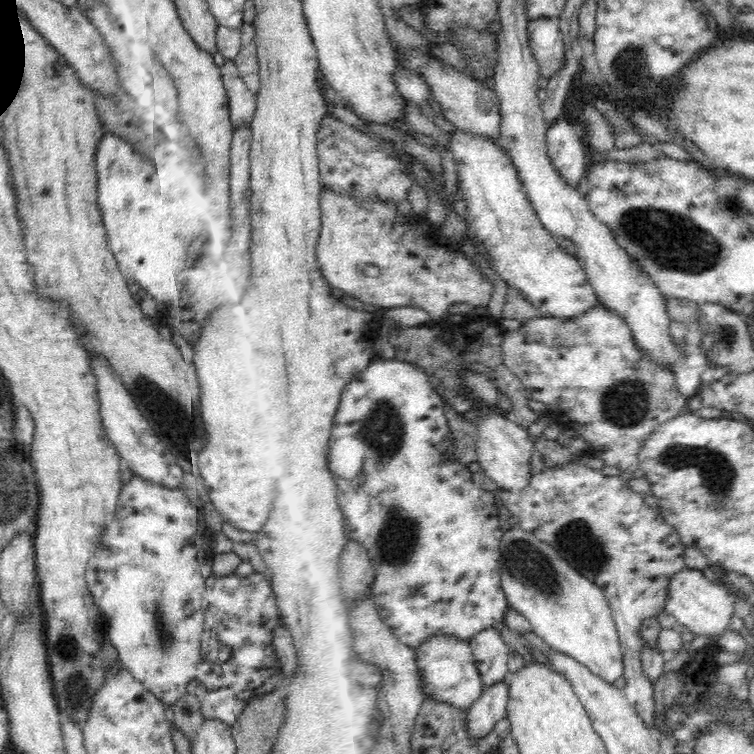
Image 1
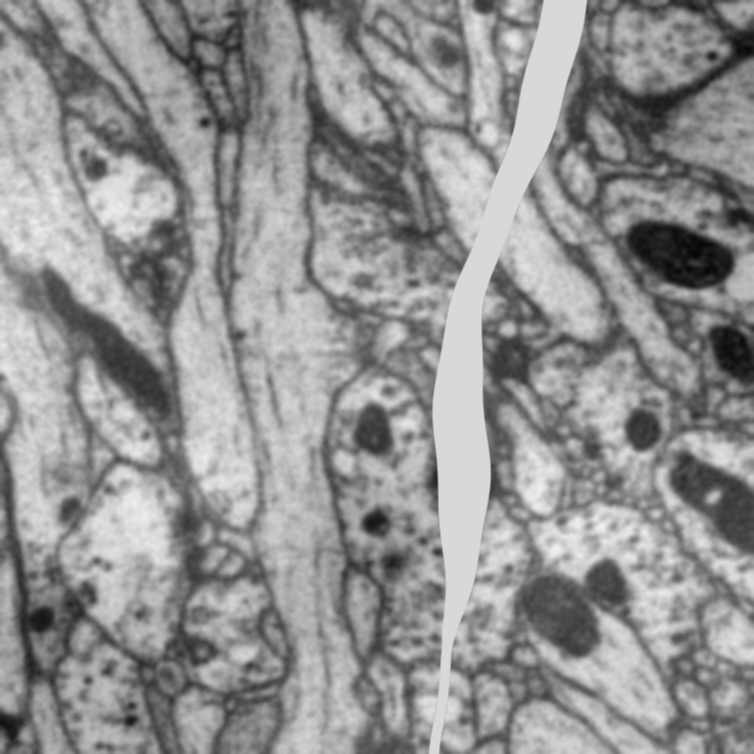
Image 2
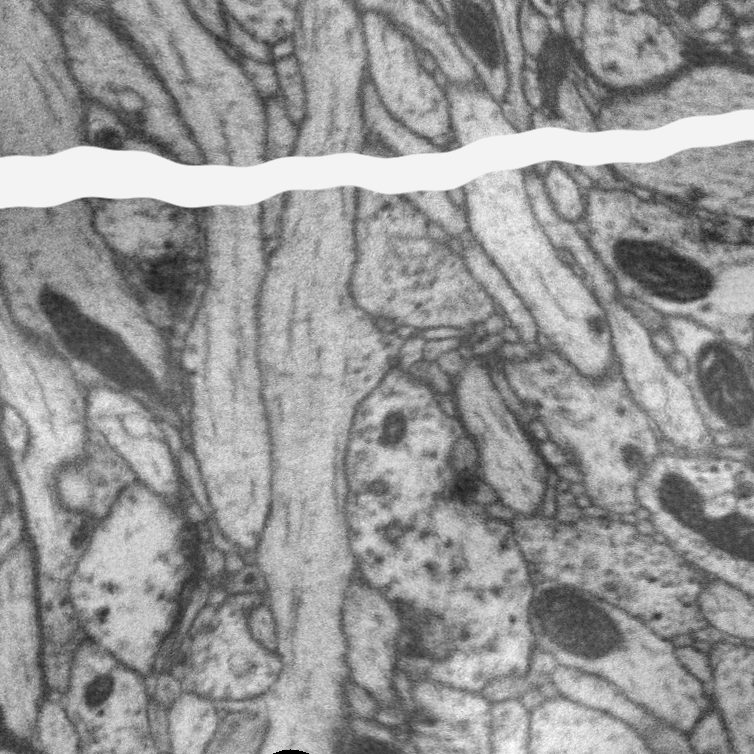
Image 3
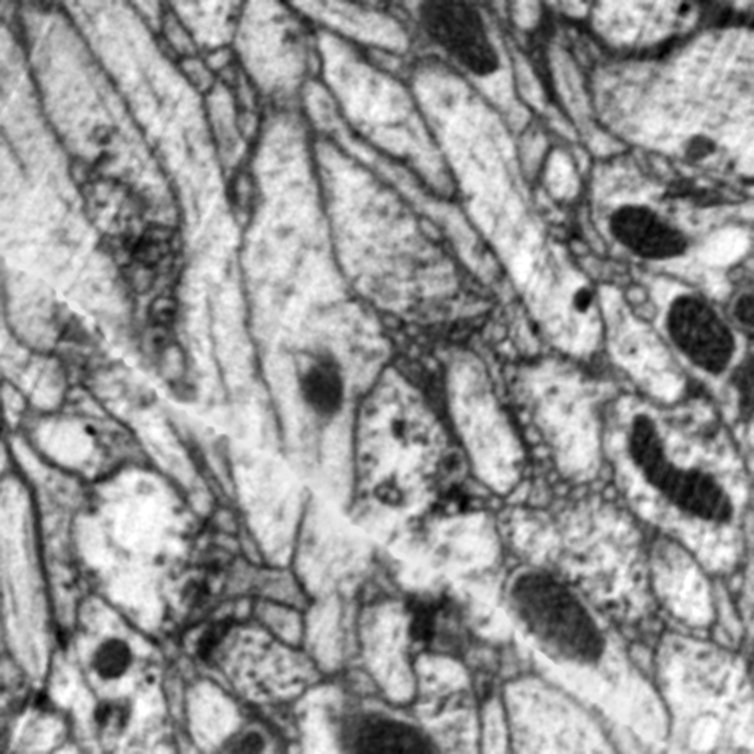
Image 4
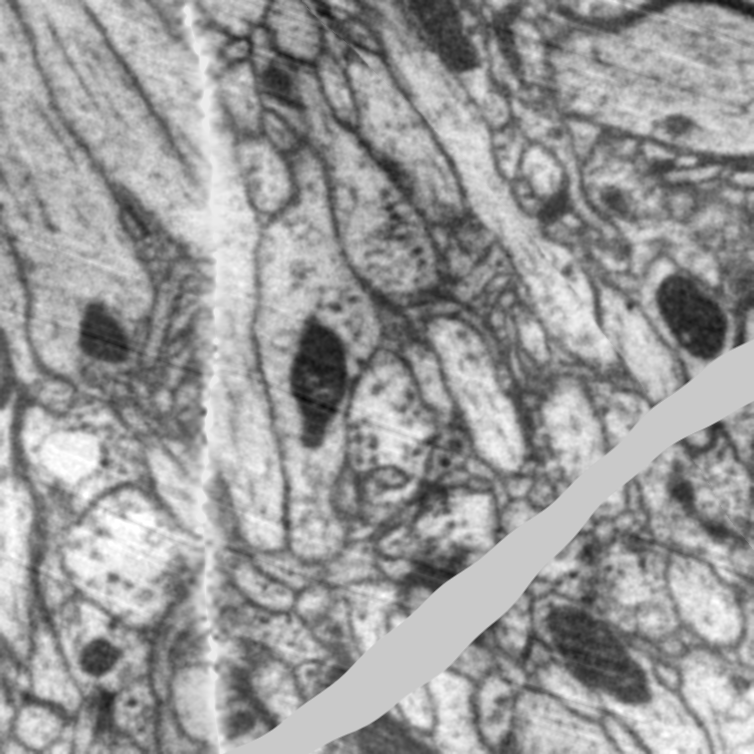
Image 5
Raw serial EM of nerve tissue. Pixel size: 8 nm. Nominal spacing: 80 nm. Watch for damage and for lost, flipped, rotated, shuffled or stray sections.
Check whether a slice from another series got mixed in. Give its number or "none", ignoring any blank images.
none

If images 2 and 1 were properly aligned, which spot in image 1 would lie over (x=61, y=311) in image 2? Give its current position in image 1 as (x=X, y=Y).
(x=88, y=348)

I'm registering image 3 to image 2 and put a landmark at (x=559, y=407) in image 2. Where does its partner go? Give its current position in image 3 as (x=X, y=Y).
(x=539, y=410)

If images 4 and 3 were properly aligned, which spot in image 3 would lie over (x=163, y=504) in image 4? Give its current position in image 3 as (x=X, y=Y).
(x=153, y=532)

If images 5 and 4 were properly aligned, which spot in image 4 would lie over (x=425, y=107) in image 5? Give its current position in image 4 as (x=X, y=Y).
(x=439, y=116)

